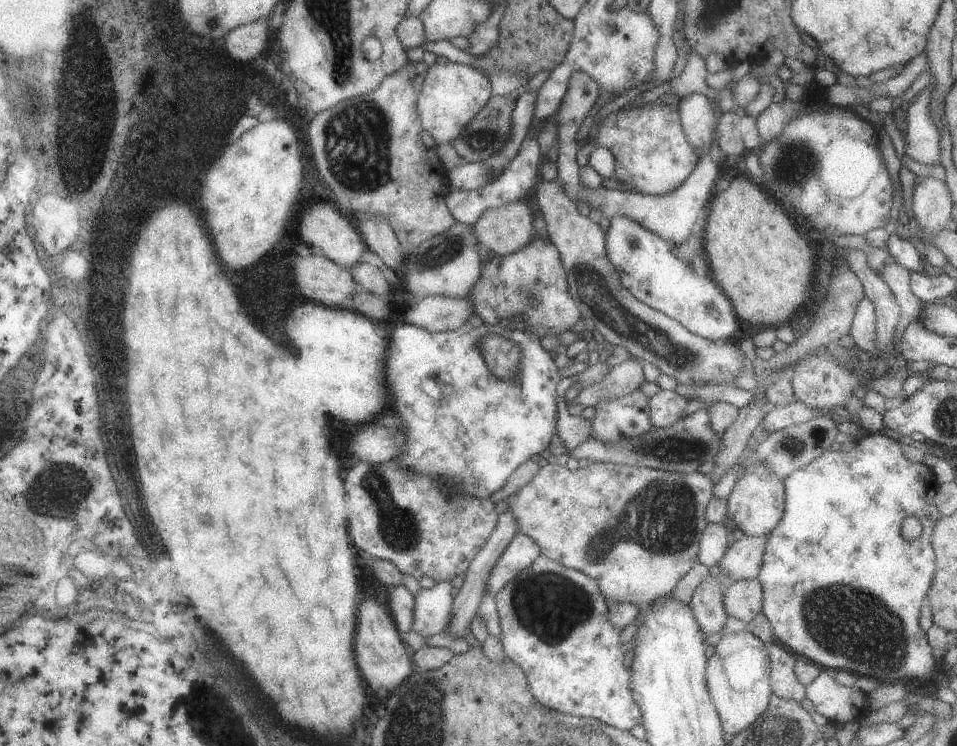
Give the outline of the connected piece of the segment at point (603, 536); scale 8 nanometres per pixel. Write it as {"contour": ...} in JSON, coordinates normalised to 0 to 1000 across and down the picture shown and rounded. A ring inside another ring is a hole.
{"contour":[[[573,621],[571,625],[563,627],[562,634],[554,646],[532,665],[533,668],[529,673],[529,684],[539,694],[541,714],[554,718],[564,735],[566,744],[591,761],[604,764],[604,767],[625,779],[629,802],[633,802],[635,811],[642,810],[642,807],[654,807],[654,810],[662,810],[668,816],[673,816],[685,802],[703,795],[711,776],[719,769],[721,761],[729,753],[729,727],[731,727],[734,713],[739,704],[737,681],[746,662],[744,658],[746,651],[746,646],[742,643],[742,637],[738,638],[729,631],[710,634],[679,626],[643,623],[642,621],[613,621],[607,623],[604,630],[595,630],[594,626],[587,626],[583,621]]]}

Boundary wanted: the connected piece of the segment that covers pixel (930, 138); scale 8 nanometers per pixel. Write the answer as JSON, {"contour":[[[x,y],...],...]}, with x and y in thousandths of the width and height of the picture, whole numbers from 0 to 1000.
{"contour":[[[974,113],[966,117],[947,147],[946,209],[966,220],[979,220],[982,210],[980,172],[972,153]]]}

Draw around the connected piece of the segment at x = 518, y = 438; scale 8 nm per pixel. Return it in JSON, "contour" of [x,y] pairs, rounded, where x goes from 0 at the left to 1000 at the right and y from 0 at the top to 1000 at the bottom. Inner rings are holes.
{"contour":[[[485,433],[479,440],[449,445],[443,440],[435,440],[428,434],[414,440],[410,445],[410,461],[403,472],[401,507],[410,520],[410,539],[418,568],[410,566],[420,579],[420,603],[410,617],[416,617],[420,630],[428,630],[428,635],[445,635],[445,641],[466,641],[466,646],[474,646],[483,651],[485,662],[493,662],[497,668],[512,669],[512,665],[529,651],[535,633],[560,609],[573,609],[573,598],[580,582],[583,582],[583,552],[581,542],[581,517],[588,508],[580,476],[564,464],[565,452],[557,449],[548,440],[525,440],[503,436],[493,440]],[[508,448],[518,448],[529,456],[535,456],[543,464],[543,493],[541,512],[529,512],[518,507],[512,493],[506,488],[503,476],[502,457]]]}

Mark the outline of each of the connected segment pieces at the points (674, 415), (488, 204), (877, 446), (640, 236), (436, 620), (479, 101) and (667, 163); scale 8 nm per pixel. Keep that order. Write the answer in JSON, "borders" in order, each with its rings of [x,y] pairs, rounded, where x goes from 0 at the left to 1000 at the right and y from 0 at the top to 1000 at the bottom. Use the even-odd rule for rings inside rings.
{"borders":[[[[691,523],[677,534],[679,566],[688,574],[698,574],[708,566],[719,547],[720,535],[702,523]]],[[[554,177],[550,180],[549,188],[545,190],[541,209],[531,220],[531,225],[525,231],[522,239],[506,247],[501,253],[493,255],[471,255],[466,261],[465,272],[474,291],[475,298],[488,300],[489,303],[495,300],[510,279],[518,279],[531,271],[539,271],[548,263],[552,263],[560,244],[565,239],[564,225],[566,220],[567,206],[564,205],[564,196],[560,180],[556,182]]],[[[920,574],[908,576],[892,594],[892,601],[882,606],[865,603],[848,617],[844,625],[830,630],[821,643],[820,651],[820,681],[815,700],[809,705],[805,716],[800,716],[800,737],[796,745],[796,759],[792,767],[792,780],[796,783],[796,826],[805,832],[809,846],[809,857],[821,863],[832,879],[842,881],[848,887],[853,886],[864,898],[870,897],[873,901],[888,899],[894,903],[910,906],[921,917],[938,913],[947,913],[951,909],[959,912],[966,910],[976,918],[976,912],[982,889],[976,885],[974,867],[969,859],[967,846],[960,838],[961,815],[968,802],[968,794],[974,783],[974,772],[978,767],[976,759],[976,737],[972,732],[972,716],[974,705],[980,697],[980,684],[976,673],[976,664],[979,661],[979,643],[975,630],[961,619],[953,619],[945,611],[943,595],[936,592],[934,587],[925,584]],[[947,694],[959,694],[961,702],[966,705],[966,713],[955,721],[955,724],[945,724],[943,718],[943,700]]],[[[644,290],[637,292],[637,304],[633,310],[633,343],[647,363],[647,373],[650,383],[662,395],[662,399],[677,408],[710,432],[723,448],[738,453],[738,456],[764,456],[767,445],[771,438],[771,426],[765,416],[765,409],[761,398],[746,381],[746,374],[742,370],[742,365],[730,366],[725,361],[722,351],[717,351],[713,346],[708,346],[702,335],[702,328],[696,320],[690,319],[688,314],[675,308],[669,298],[665,298],[662,292],[654,292],[654,290]]],[[[471,779],[460,780],[433,798],[431,847],[444,855],[464,847],[472,823],[472,788]]],[[[472,82],[454,86],[445,94],[436,134],[441,172],[457,194],[470,193],[483,181],[487,174],[487,166],[495,160],[513,129],[514,117],[507,98],[499,97],[490,87]]],[[[687,133],[683,137],[675,137],[671,142],[665,142],[665,139],[655,141],[633,155],[631,164],[627,164],[623,169],[625,182],[619,185],[619,193],[622,197],[631,196],[642,209],[643,225],[638,237],[646,247],[650,247],[654,255],[662,255],[662,259],[672,261],[692,263],[692,260],[698,260],[698,257],[706,255],[725,231],[725,225],[727,225],[730,216],[729,206],[725,204],[725,198],[719,193],[719,188],[715,182],[711,153],[708,153],[708,138],[698,139],[694,134]]]]}

